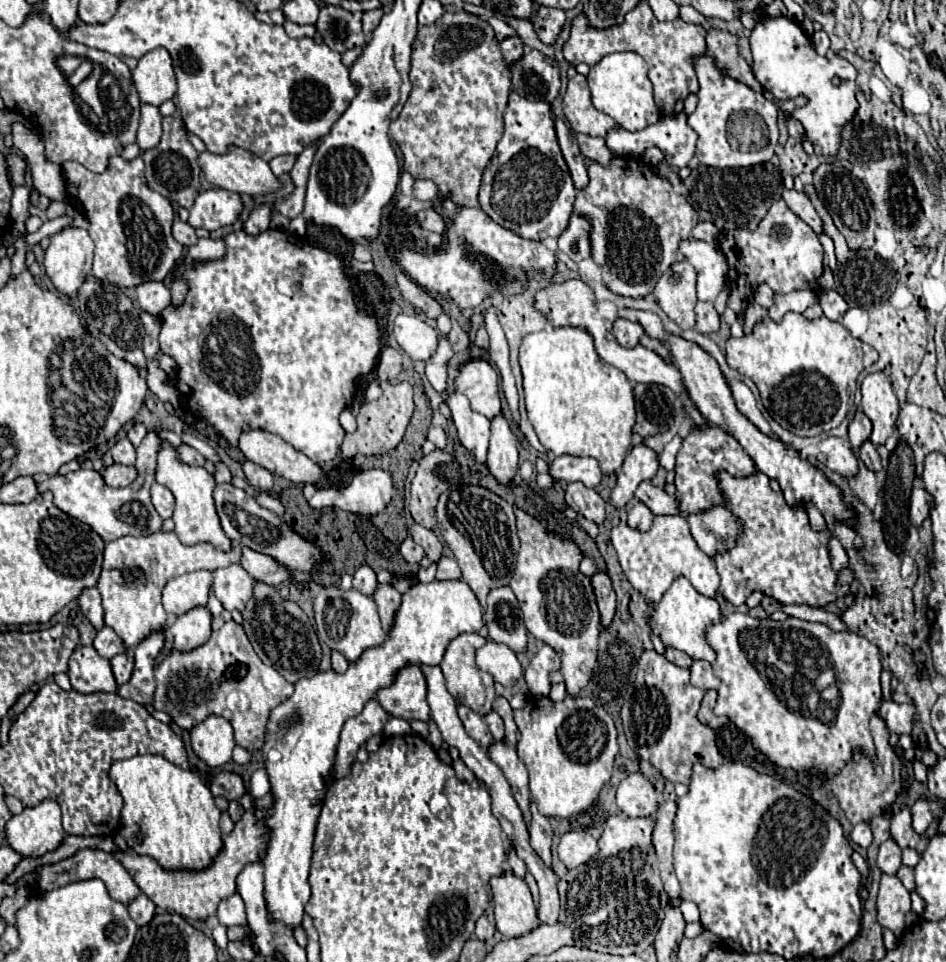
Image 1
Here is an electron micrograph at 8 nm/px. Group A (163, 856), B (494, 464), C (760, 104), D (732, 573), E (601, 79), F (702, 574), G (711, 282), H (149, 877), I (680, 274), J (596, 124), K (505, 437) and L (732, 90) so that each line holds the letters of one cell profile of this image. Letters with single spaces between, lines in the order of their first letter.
A
B K
C L
D
E
F
G
H
I
J

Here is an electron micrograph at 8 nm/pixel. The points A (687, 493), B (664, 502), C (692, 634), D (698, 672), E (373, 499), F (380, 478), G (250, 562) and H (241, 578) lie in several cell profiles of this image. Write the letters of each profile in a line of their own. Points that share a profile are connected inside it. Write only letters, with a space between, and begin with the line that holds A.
A
B
C
D
E F
G
H

